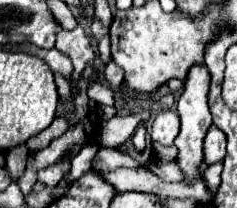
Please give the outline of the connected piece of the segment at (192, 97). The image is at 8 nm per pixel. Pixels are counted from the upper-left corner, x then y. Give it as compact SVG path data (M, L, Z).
M206 64L192 66L184 80L182 96L178 98L178 114L180 114L182 128L174 142L178 148L178 166L182 168L186 180L192 180L198 176L198 166L202 162L202 140L212 124L212 116L210 116L210 108L208 108L208 90L210 90L210 72L208 72Z

